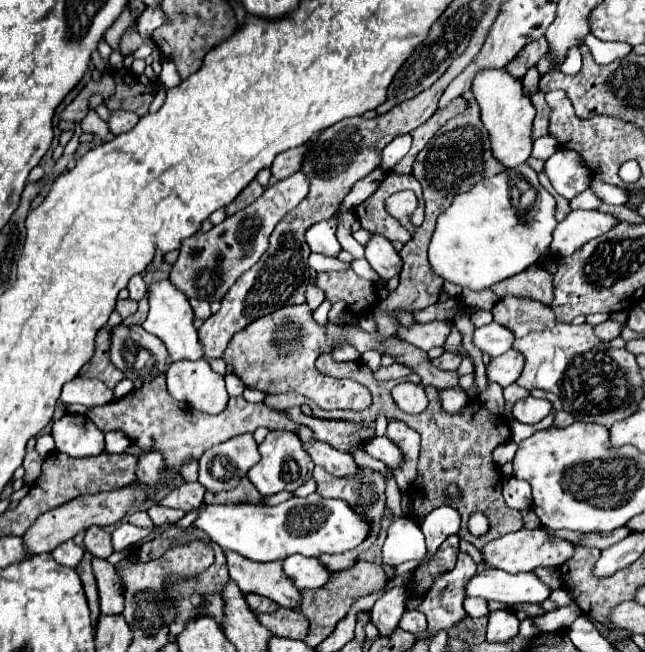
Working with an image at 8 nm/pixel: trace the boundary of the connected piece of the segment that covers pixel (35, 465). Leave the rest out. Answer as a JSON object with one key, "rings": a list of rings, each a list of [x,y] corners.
{"rings":[[[31,439],[27,443],[27,455],[25,455],[25,461],[23,461],[23,467],[25,467],[25,485],[31,485],[39,473],[41,473],[41,463],[43,463],[43,457],[37,455],[35,451],[35,439]]]}

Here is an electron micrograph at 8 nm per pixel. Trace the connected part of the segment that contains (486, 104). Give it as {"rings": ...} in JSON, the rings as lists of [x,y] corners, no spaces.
{"rings":[[[483,69],[471,83],[471,93],[481,109],[481,121],[491,135],[493,157],[505,167],[517,167],[531,155],[531,125],[535,107],[525,93],[521,79],[511,77],[505,69]]]}

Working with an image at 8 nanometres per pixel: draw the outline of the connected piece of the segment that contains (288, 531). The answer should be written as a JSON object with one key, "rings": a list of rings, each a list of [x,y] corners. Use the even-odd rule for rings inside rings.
{"rings":[[[317,493],[309,497],[293,497],[277,507],[267,505],[205,505],[193,525],[205,531],[211,541],[219,543],[225,551],[241,553],[243,557],[259,563],[283,561],[293,553],[305,557],[319,557],[323,553],[343,553],[357,547],[367,531],[365,523],[341,499],[325,499]]]}

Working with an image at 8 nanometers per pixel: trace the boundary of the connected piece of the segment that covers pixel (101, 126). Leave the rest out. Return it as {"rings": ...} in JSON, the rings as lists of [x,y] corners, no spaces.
{"rings":[[[91,109],[89,113],[87,113],[87,117],[81,121],[81,129],[83,129],[83,133],[95,133],[95,135],[99,135],[99,137],[105,137],[109,131],[107,131],[107,123],[105,121],[101,121],[97,115],[95,115],[95,111]]]}

